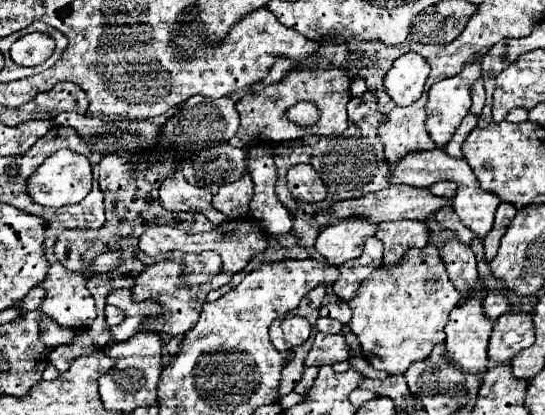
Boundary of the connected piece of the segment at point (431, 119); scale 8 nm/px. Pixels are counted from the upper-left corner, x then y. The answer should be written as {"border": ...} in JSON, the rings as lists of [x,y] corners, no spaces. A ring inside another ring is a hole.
{"border":[[[481,58],[463,68],[461,74],[441,80],[441,84],[431,86],[427,102],[427,132],[443,148],[453,138],[457,126],[471,108],[469,88],[481,76]]]}

